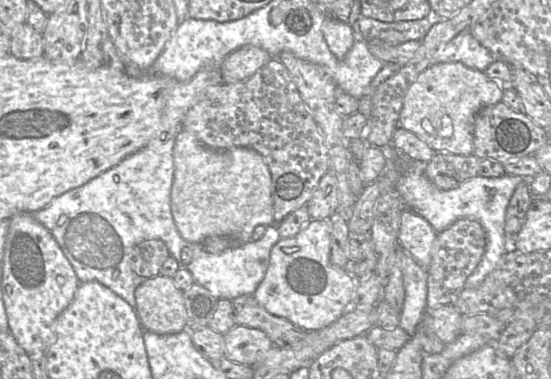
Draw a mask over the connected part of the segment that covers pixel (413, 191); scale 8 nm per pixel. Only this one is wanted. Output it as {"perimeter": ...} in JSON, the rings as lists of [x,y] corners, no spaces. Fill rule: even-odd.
{"perimeter":[[[405,157],[403,163],[407,169],[397,176],[396,190],[398,191],[406,209],[425,218],[440,233],[450,227],[460,218],[470,218],[478,221],[486,232],[486,249],[484,255],[465,281],[465,288],[478,287],[486,276],[497,266],[502,257],[512,248],[514,236],[505,232],[505,216],[507,206],[517,185],[524,181],[520,176],[504,174],[500,177],[476,176],[465,181],[460,186],[450,189],[439,189],[425,175],[424,163],[414,163]]]}

